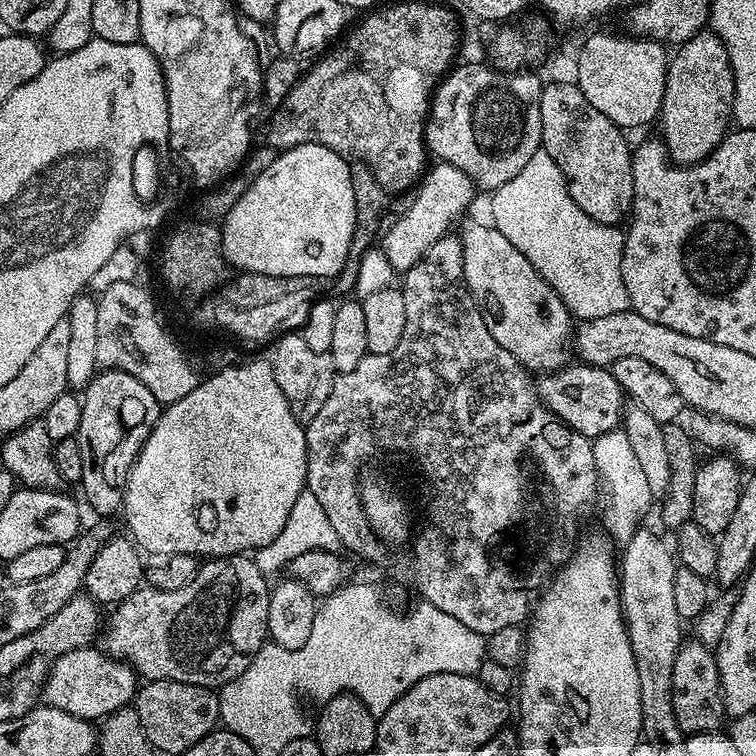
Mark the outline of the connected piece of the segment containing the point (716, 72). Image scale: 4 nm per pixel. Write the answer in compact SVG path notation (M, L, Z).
M705 30L679 45L668 61L666 90L662 98L658 125L659 139L668 147L668 155L681 166L704 160L730 131L732 99L736 93L734 74L726 46L716 33Z

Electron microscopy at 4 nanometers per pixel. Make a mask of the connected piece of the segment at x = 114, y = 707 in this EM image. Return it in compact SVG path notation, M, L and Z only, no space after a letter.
M89 646L64 652L62 658L55 660L52 669L48 672L48 678L44 682L42 700L47 707L66 710L66 714L77 716L89 722L100 722L105 716L117 712L119 708L129 707L133 703L137 691L138 677L130 665L122 660L116 660L99 647Z

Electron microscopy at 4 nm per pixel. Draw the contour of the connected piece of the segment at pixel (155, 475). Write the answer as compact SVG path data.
M249 359L247 362L240 364L236 367L221 367L221 372L216 372L212 377L201 379L200 383L196 385L194 390L190 390L190 394L186 394L186 398L178 398L178 402L167 405L161 411L158 422L154 426L154 430L150 434L150 438L146 438L146 442L142 446L142 450L138 454L138 458L134 462L134 466L130 470L128 475L128 481L124 487L124 503L122 505L122 517L128 523L128 528L131 539L135 541L137 545L145 553L153 552L153 557L163 558L166 556L173 556L174 554L190 554L197 558L215 558L217 556L235 556L237 554L248 554L253 550L251 548L259 548L264 550L268 545L272 544L279 535L282 533L282 528L286 526L287 518L290 517L290 510L294 507L294 502L297 501L301 491L306 488L306 462L308 461L308 451L306 450L306 438L304 437L305 425L301 424L298 418L294 418L294 414L290 410L290 406L286 402L286 394L282 394L282 390L278 387L278 382L274 382L274 370L272 369L271 363L267 359L264 360L252 360Z

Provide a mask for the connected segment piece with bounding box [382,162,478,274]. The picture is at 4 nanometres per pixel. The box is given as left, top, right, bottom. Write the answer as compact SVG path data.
M441 162L433 164L432 173L421 182L412 205L392 225L389 223L383 233L382 247L386 258L390 258L393 273L403 274L410 271L423 258L426 250L430 250L430 246L438 242L438 238L449 235L451 228L448 227L452 223L455 225L465 215L463 212L478 195L478 189L470 177L458 167Z

